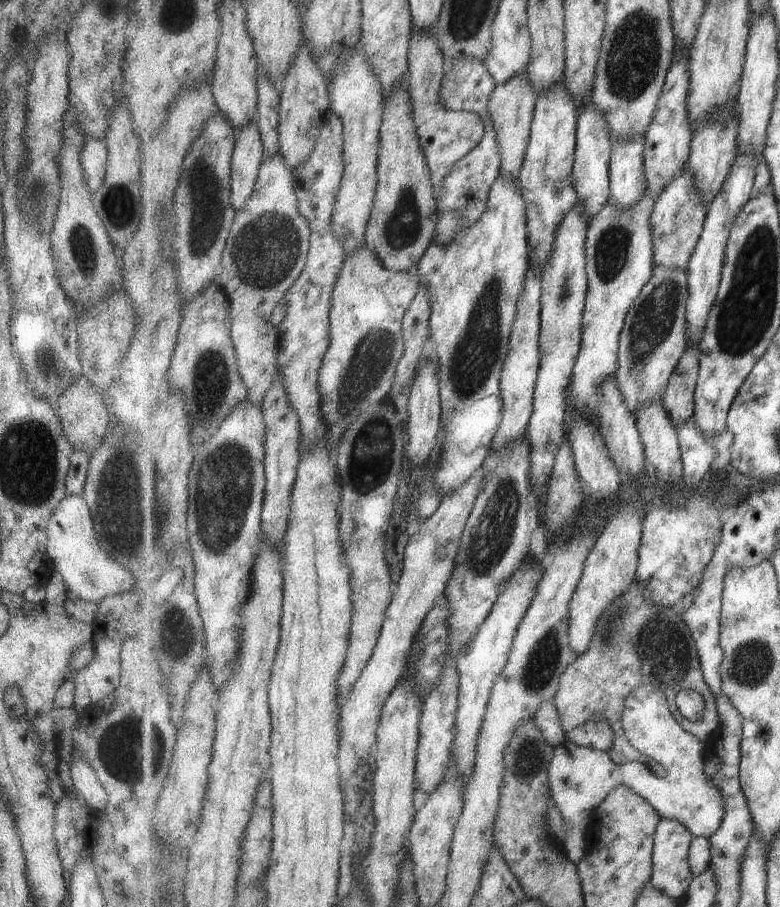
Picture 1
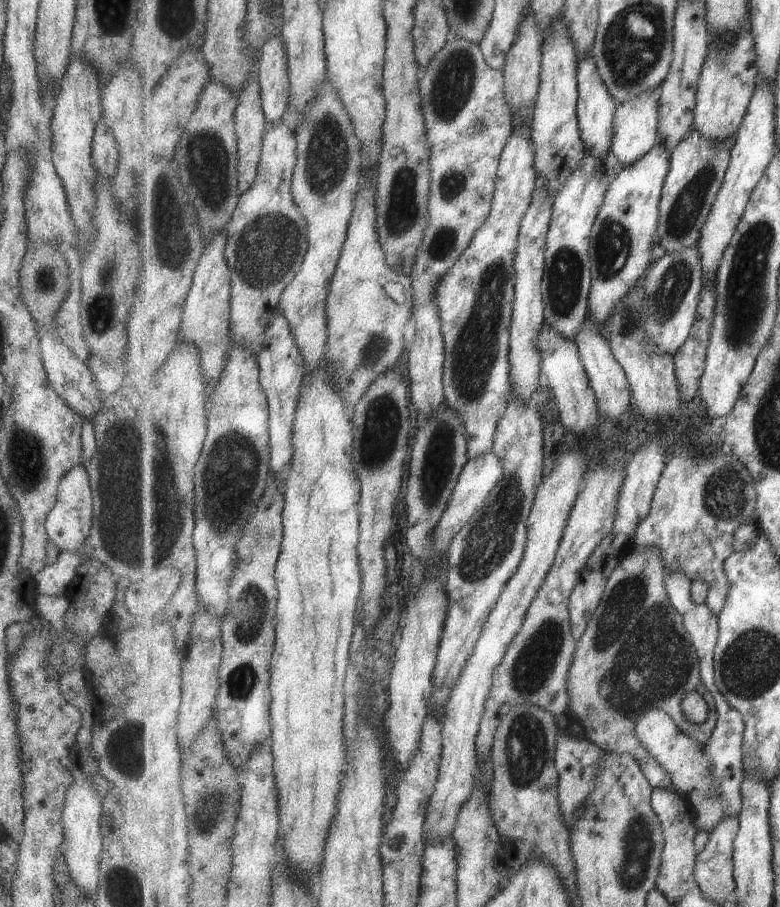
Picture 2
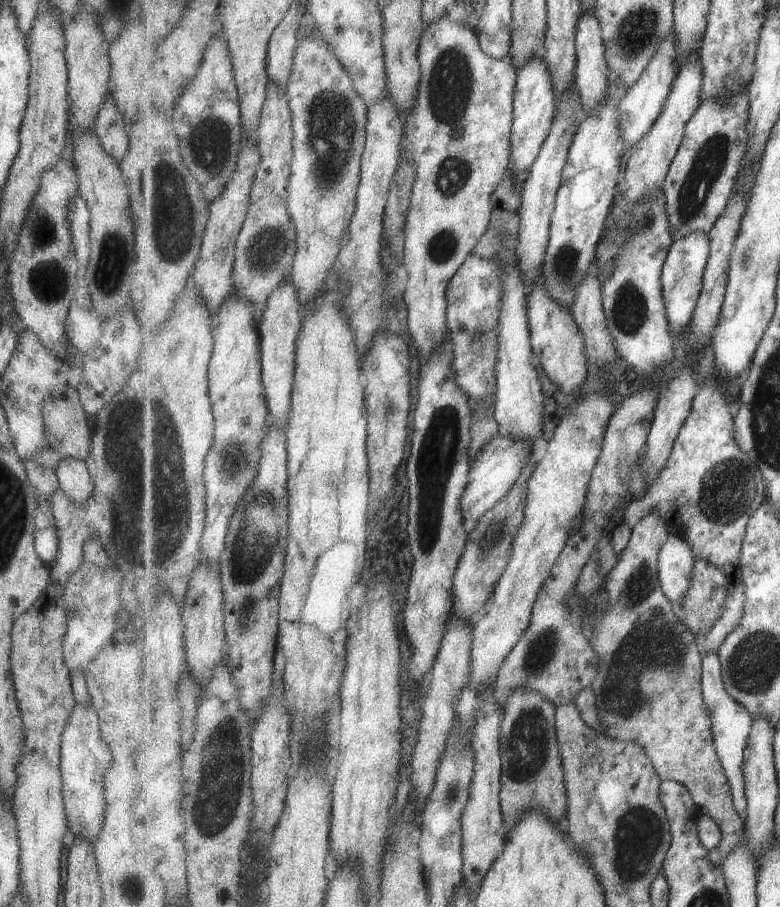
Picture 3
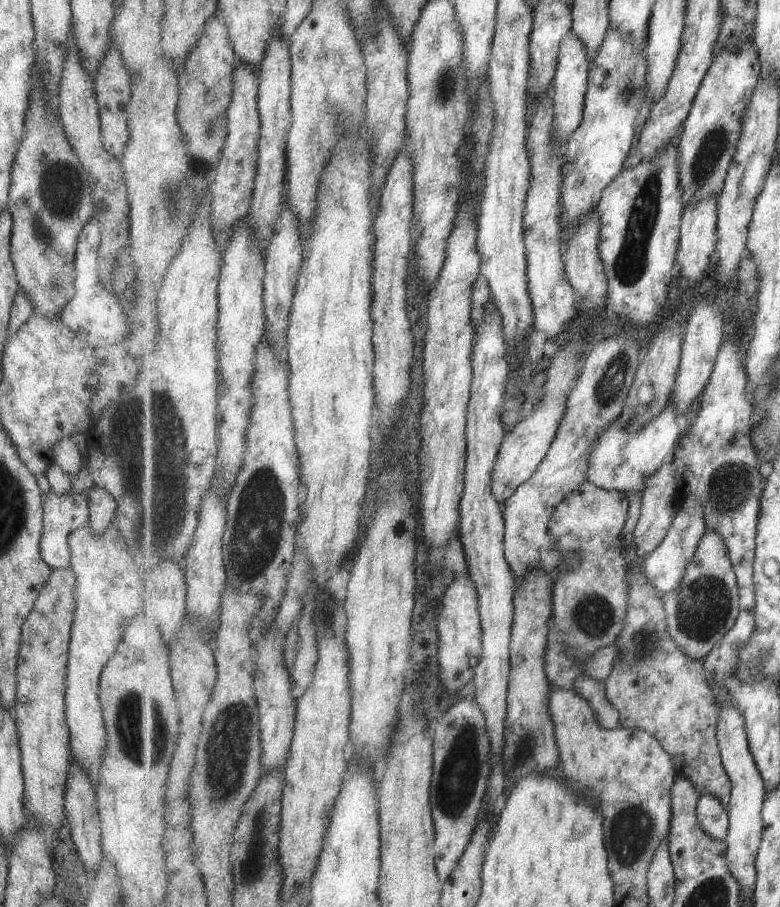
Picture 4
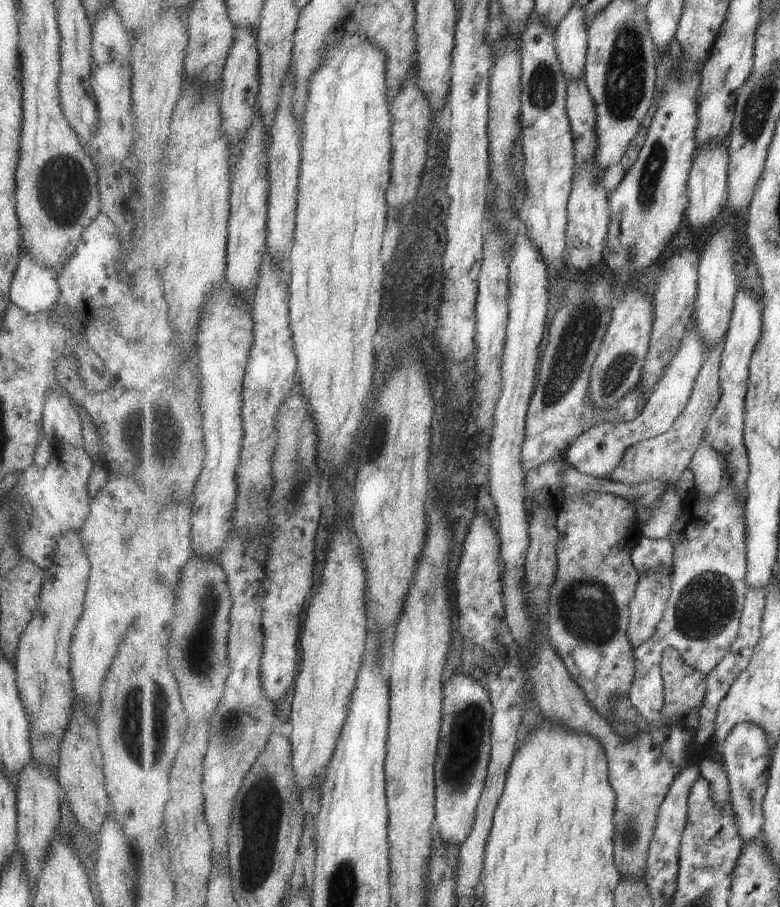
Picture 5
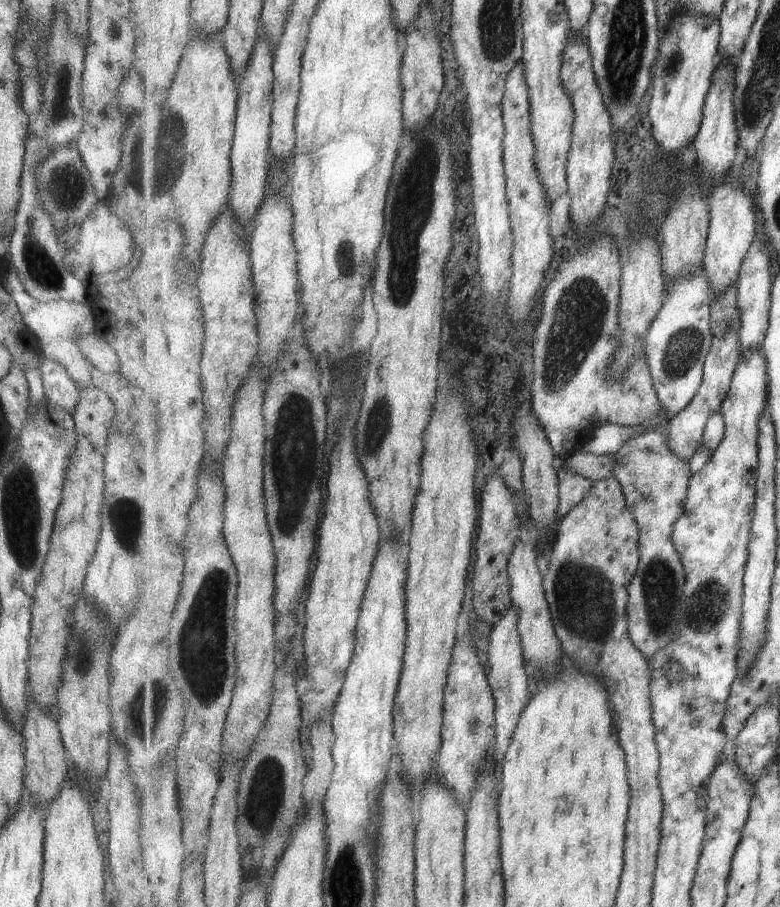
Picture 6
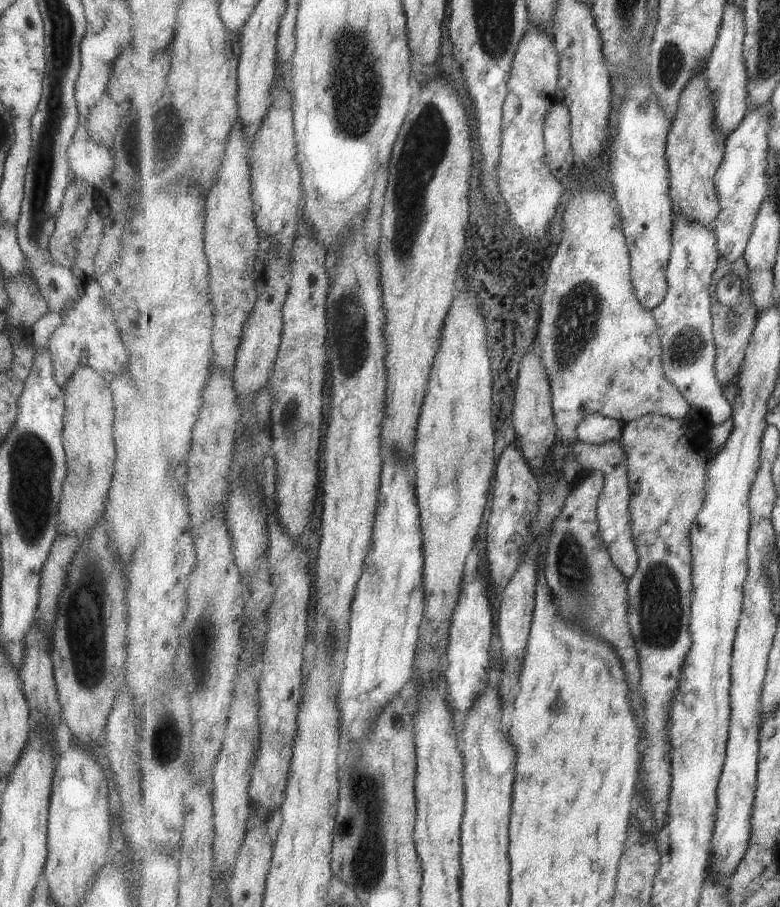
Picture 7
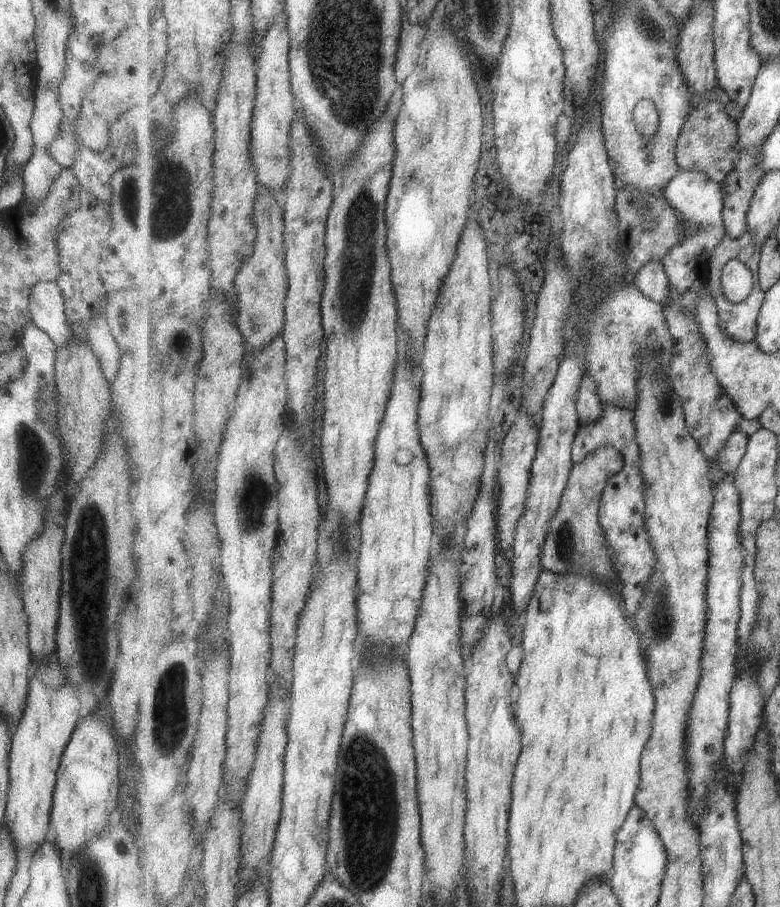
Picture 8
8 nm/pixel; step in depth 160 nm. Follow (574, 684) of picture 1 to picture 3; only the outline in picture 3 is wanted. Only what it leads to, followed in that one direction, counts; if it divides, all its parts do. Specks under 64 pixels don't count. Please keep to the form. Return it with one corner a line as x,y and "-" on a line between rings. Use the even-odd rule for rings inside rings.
655,510
649,512
635,528
625,550
619,557
619,564
607,578
606,595
609,598
609,610
603,616
603,622
595,632
589,633
589,642
593,650
597,650
599,658
599,674
593,680
593,690
597,696
597,714
601,716
601,724
605,724
608,738
631,740
641,744
653,766
660,775
661,781
676,781
683,784
692,795
703,814
717,820
723,832
723,840
717,848
710,851
713,865
723,867
729,854
737,848
742,838
745,822
737,813
728,776
716,749
712,732
712,714
704,698
703,654
701,642
691,634
691,630
681,624
675,616
671,602
662,590
659,578
659,554
663,544
667,542
670,531
663,516

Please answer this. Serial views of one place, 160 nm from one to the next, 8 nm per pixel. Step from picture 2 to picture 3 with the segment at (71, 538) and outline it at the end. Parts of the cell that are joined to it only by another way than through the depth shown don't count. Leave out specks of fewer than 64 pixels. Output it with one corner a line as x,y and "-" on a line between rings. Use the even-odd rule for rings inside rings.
65,456
61,458
55,470
58,488
61,488
64,500
81,504
89,499
93,484
91,484
84,460

